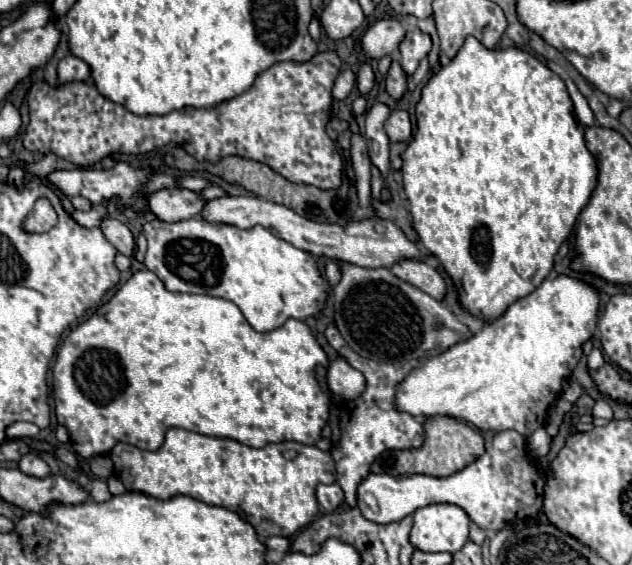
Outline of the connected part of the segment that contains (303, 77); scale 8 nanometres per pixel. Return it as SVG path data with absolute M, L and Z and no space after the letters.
M333 50L319 52L307 62L279 62L261 72L247 92L223 102L215 110L183 108L165 116L135 116L123 106L103 98L97 88L87 82L71 82L55 88L45 82L37 82L29 92L31 122L27 126L23 146L31 152L55 152L77 166L91 166L111 154L147 154L155 148L175 142L199 162L215 164L225 156L241 156L269 166L291 182L309 184L321 190L337 190L341 184L341 156L337 156L337 148L327 136L325 124L331 118L331 88L339 72L341 58Z

